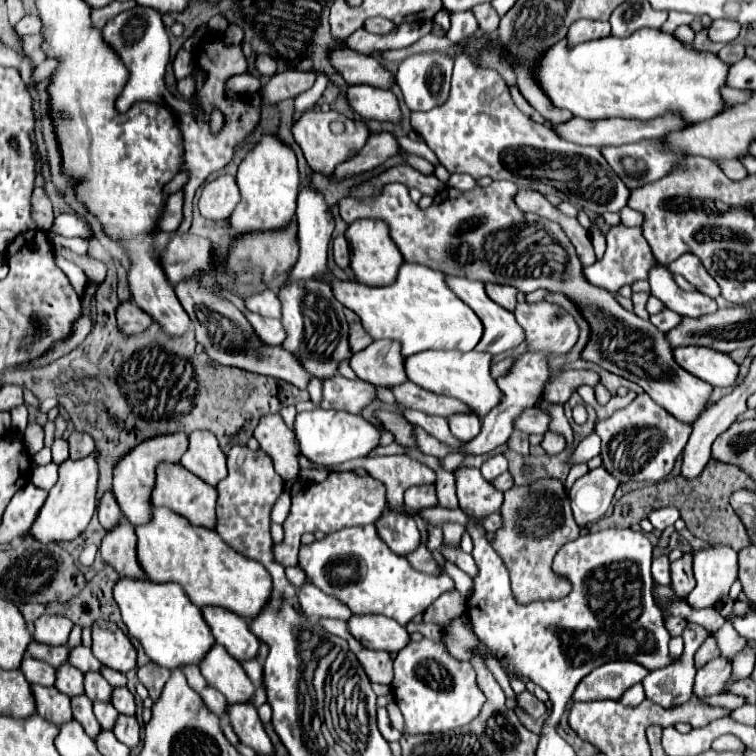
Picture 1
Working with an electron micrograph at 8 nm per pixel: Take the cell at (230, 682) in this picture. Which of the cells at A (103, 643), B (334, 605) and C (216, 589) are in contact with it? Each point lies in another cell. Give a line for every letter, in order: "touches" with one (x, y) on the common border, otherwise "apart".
A: apart
B: apart
C: apart

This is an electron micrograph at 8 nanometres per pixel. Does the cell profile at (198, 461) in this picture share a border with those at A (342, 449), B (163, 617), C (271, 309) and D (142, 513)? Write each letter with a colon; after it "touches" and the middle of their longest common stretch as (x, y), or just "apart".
A: apart
B: apart
C: apart
D: touches (187, 448)

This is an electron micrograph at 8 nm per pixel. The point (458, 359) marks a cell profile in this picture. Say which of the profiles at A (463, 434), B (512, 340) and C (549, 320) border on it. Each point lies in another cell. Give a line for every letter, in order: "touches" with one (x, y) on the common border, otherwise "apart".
A: touches (476, 415)
B: touches (483, 351)
C: touches (499, 403)

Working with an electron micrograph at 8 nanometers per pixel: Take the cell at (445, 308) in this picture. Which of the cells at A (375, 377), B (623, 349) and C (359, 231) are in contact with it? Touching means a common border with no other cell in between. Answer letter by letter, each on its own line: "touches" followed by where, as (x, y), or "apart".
A: touches (393, 340)
B: touches (426, 265)
C: touches (383, 285)

